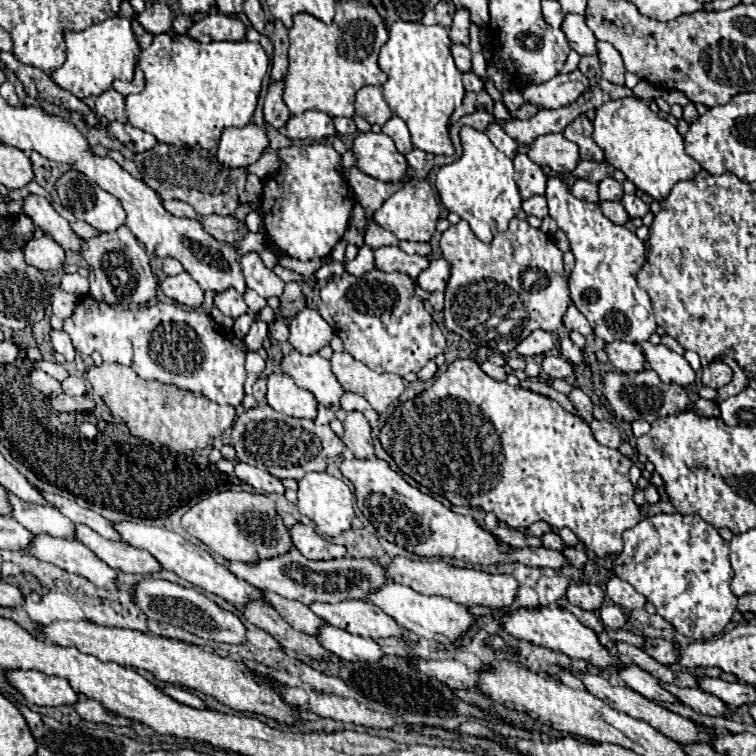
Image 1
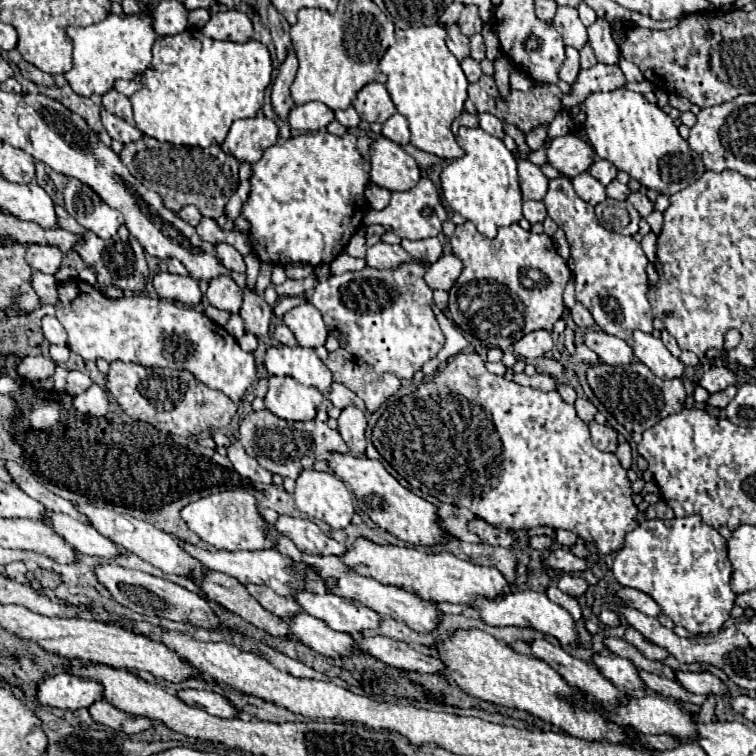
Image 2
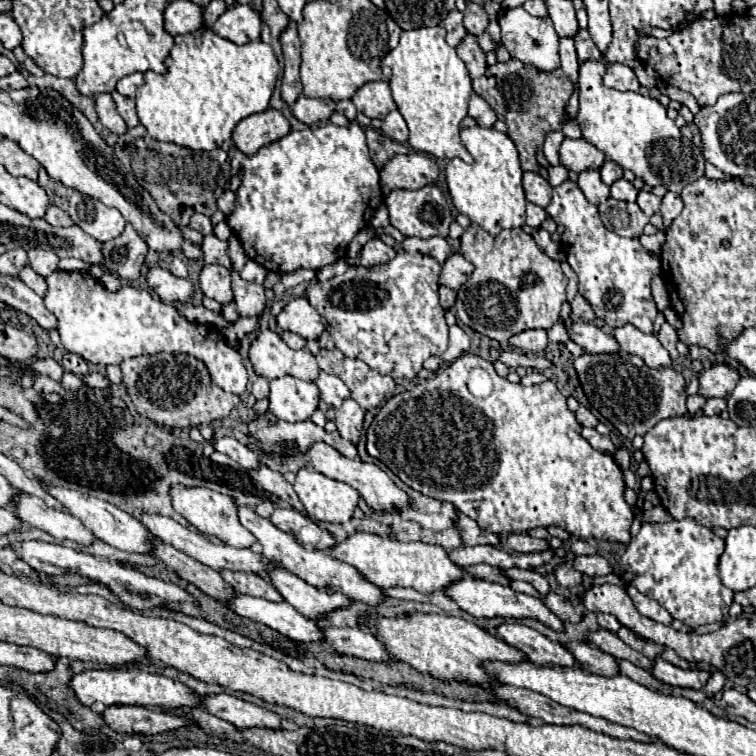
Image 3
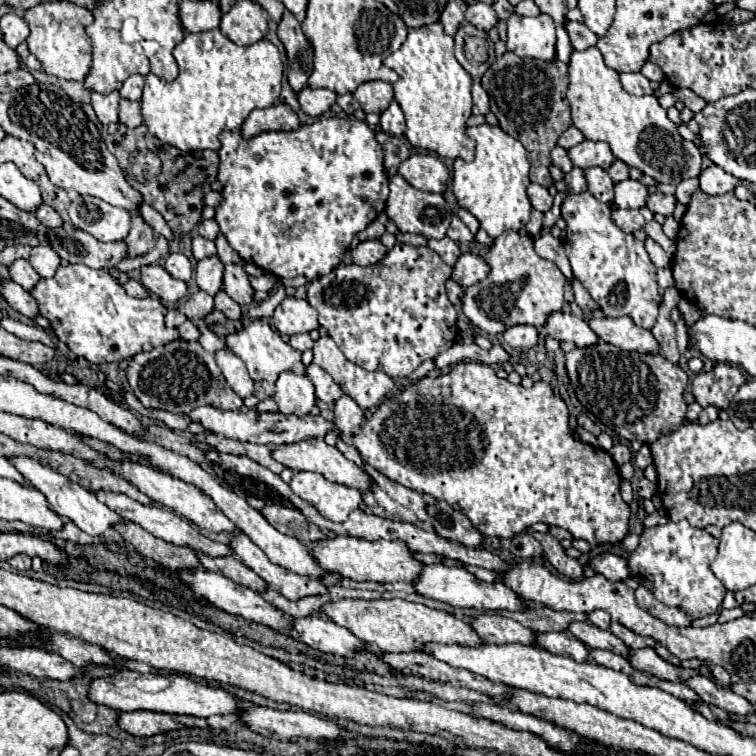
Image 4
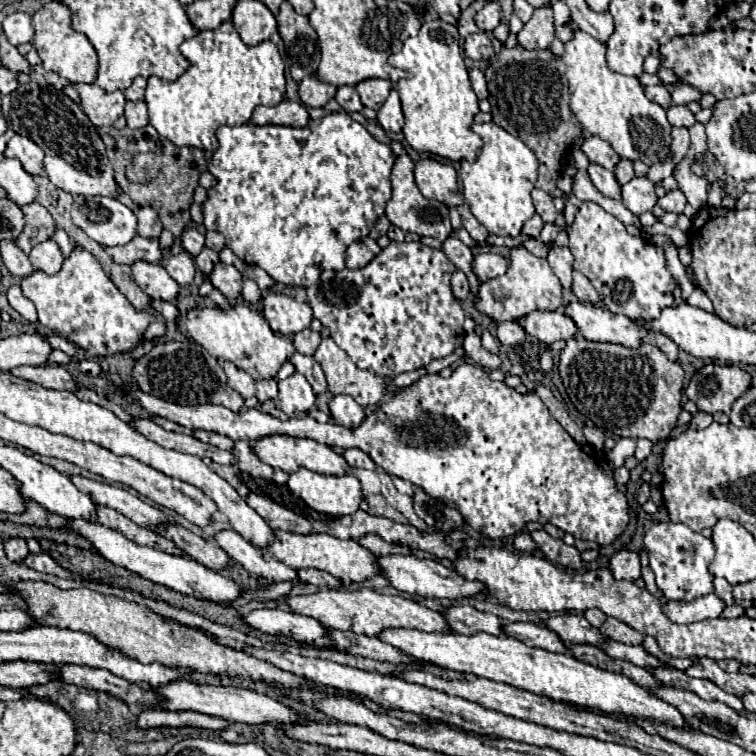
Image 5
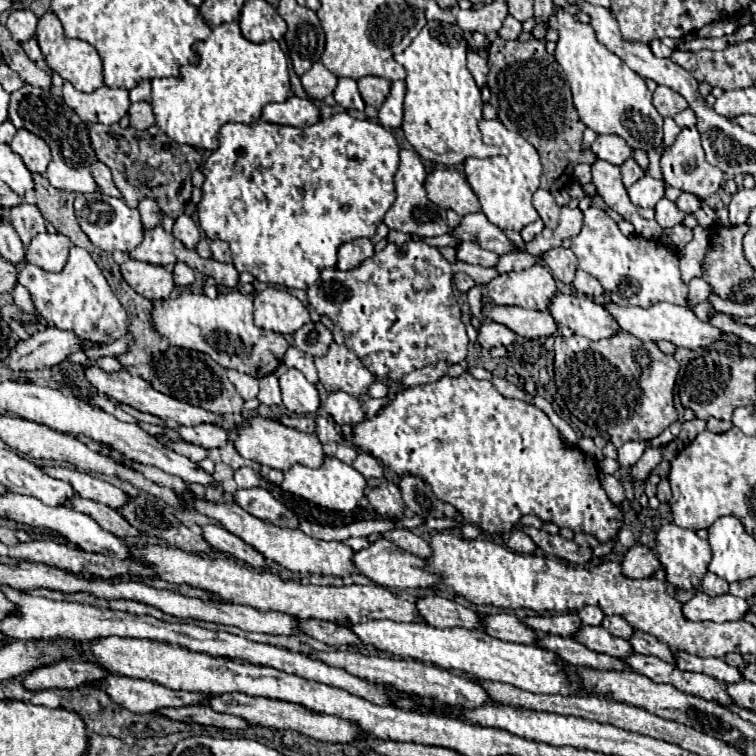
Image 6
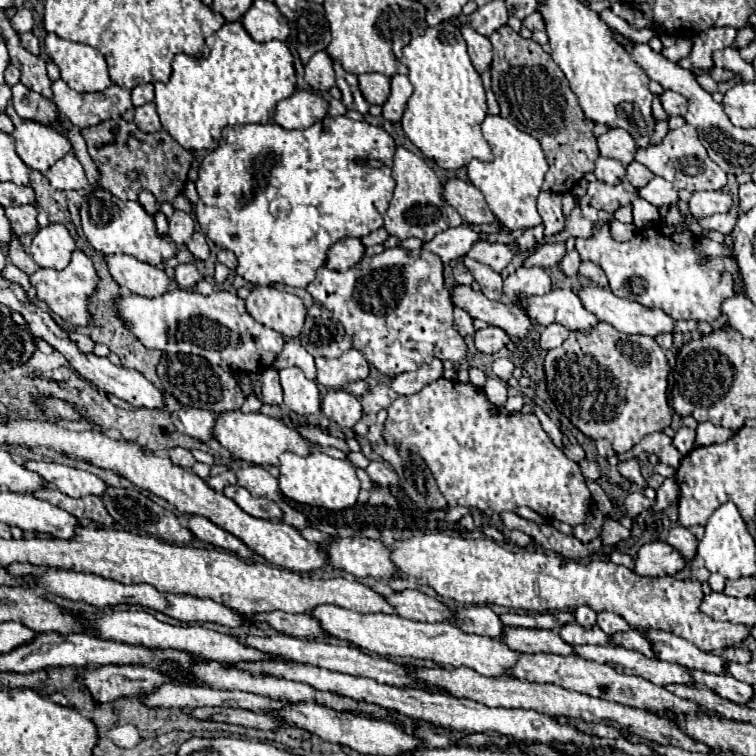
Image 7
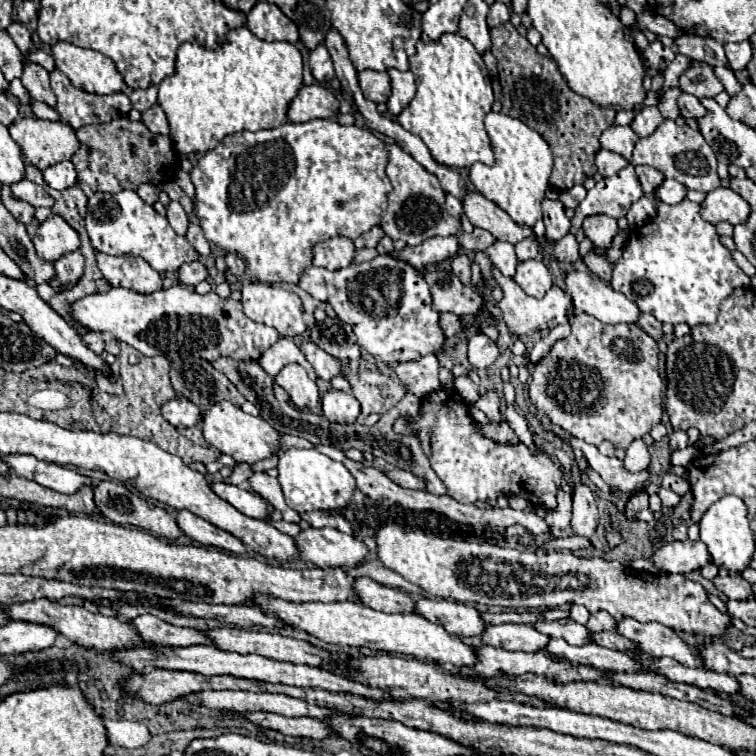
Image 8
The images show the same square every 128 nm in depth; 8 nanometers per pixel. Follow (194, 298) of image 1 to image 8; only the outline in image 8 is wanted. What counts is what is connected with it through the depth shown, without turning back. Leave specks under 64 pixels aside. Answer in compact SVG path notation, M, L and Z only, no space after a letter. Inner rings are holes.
M96 254L96 262L110 286L122 286L138 294L152 294L162 288L162 276L140 256Z

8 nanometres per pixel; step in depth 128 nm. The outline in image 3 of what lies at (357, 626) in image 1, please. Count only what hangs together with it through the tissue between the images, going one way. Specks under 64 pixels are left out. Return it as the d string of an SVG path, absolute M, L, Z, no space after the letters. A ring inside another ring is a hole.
M280 566L268 572L268 580L288 604L292 604L300 614L308 618L318 618L320 614L350 604L350 598L346 598L344 594L334 592L330 588L312 588L310 584Z

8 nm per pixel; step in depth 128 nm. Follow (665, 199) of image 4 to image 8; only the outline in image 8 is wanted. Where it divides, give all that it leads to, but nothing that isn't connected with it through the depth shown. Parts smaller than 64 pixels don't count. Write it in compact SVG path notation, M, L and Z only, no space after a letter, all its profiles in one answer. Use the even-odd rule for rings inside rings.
M724 186L708 192L706 200L702 202L702 216L710 224L718 224L718 222L728 222L732 226L744 224L748 222L750 212L752 212L750 204L732 188L724 188Z

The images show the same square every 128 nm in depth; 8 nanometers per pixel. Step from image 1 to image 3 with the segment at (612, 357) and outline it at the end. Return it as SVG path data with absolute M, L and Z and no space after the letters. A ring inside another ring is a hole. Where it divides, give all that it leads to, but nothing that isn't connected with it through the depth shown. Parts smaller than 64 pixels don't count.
M572 322L568 326L568 334L570 338L582 346L586 352L590 354L602 354L602 352L618 352L616 348L616 340L612 340L610 334L606 334L604 330L600 330L598 326L594 326L592 322Z

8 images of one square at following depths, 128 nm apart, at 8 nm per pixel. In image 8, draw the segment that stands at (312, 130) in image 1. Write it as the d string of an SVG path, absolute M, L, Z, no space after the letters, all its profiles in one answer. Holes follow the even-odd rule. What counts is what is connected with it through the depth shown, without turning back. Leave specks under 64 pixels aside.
M324 44L316 46L314 52L310 52L310 70L314 74L314 78L322 84L330 84L334 78L334 64L330 58L330 52Z

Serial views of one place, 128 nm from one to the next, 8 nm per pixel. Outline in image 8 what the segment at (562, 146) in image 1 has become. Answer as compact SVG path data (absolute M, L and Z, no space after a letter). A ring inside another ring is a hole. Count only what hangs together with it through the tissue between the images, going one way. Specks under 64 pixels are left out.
M616 124L606 128L600 136L602 148L608 148L608 150L620 154L626 160L630 160L630 154L632 154L636 140L638 140L638 134L630 126L616 126Z

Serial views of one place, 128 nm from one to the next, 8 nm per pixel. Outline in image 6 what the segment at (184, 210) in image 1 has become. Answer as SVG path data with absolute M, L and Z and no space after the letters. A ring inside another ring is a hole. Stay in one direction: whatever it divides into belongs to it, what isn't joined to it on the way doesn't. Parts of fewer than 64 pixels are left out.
M214 240L214 242L210 242L210 250L212 250L212 258L214 260L224 262L224 264L232 264L232 252L230 252L226 242Z

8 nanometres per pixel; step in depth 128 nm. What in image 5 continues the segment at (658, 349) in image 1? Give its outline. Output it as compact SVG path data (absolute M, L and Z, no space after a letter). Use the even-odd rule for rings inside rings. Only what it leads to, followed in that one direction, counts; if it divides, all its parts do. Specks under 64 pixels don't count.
M578 300L564 308L564 314L574 320L578 334L594 342L614 342L628 348L638 348L648 336L644 328L622 314L612 314L608 308L582 304Z

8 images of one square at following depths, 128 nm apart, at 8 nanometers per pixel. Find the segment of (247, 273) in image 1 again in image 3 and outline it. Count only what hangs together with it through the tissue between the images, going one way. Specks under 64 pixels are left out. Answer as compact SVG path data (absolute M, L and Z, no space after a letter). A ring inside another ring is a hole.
M212 234L212 236L204 236L204 242L200 248L202 248L202 260L206 264L222 264L222 266L230 268L228 242L222 242Z

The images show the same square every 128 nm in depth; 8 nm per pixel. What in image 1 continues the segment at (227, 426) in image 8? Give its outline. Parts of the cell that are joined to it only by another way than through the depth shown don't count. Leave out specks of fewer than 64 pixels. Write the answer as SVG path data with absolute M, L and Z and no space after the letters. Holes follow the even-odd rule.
M344 458L340 472L354 484L358 508L372 522L378 536L394 542L408 552L418 556L440 556L440 558L462 558L472 564L498 564L498 562L522 562L532 568L552 568L560 570L570 562L558 550L548 548L520 548L520 550L500 550L496 538L480 528L474 518L460 516L442 506L428 494L422 494L418 488L410 486L400 474L396 474L384 460L360 460Z

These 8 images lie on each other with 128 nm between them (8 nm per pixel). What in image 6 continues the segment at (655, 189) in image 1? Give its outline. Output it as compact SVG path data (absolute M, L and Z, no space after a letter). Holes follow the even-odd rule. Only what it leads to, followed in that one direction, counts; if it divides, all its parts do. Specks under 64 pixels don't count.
M556 6L558 20L558 42L554 58L564 68L570 90L574 94L574 106L580 120L598 134L618 134L630 148L650 150L662 142L662 116L652 104L652 92L646 88L646 80L632 72L624 60L610 52L596 40L594 28L582 24L574 14Z

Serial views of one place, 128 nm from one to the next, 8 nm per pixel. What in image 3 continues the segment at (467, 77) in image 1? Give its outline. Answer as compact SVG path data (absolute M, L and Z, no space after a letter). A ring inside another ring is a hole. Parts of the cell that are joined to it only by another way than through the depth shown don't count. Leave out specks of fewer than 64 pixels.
M466 34L456 50L458 50L458 58L466 64L472 80L480 78L486 72L486 52L480 48L474 34Z

